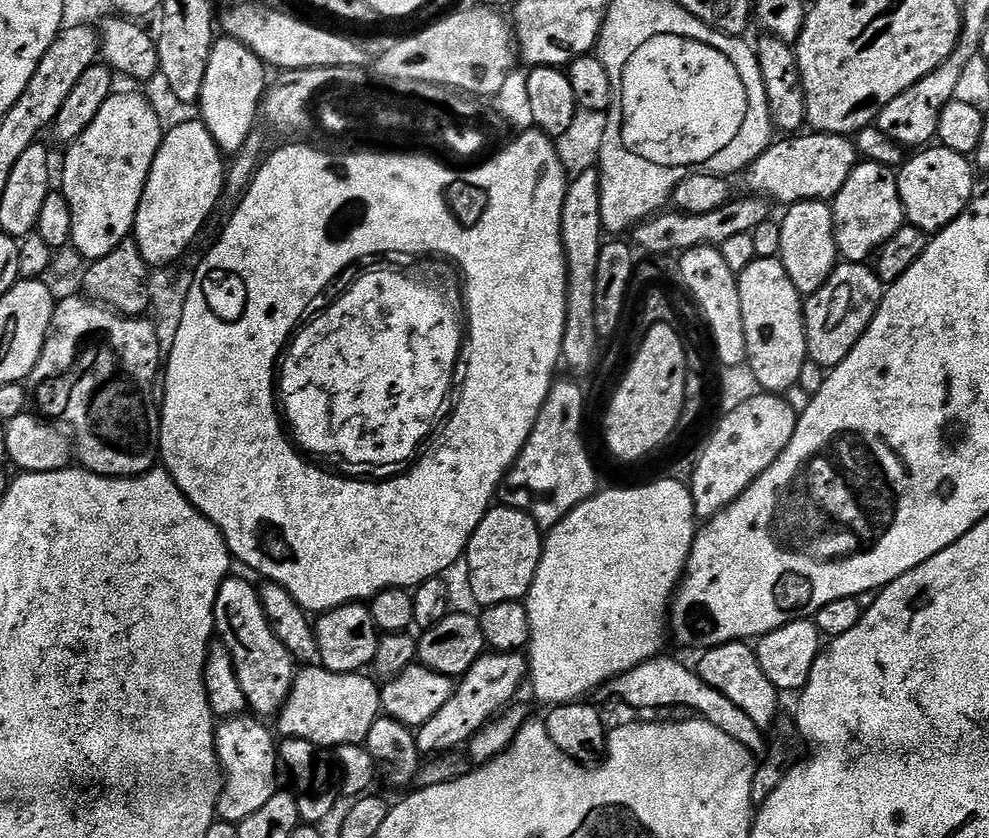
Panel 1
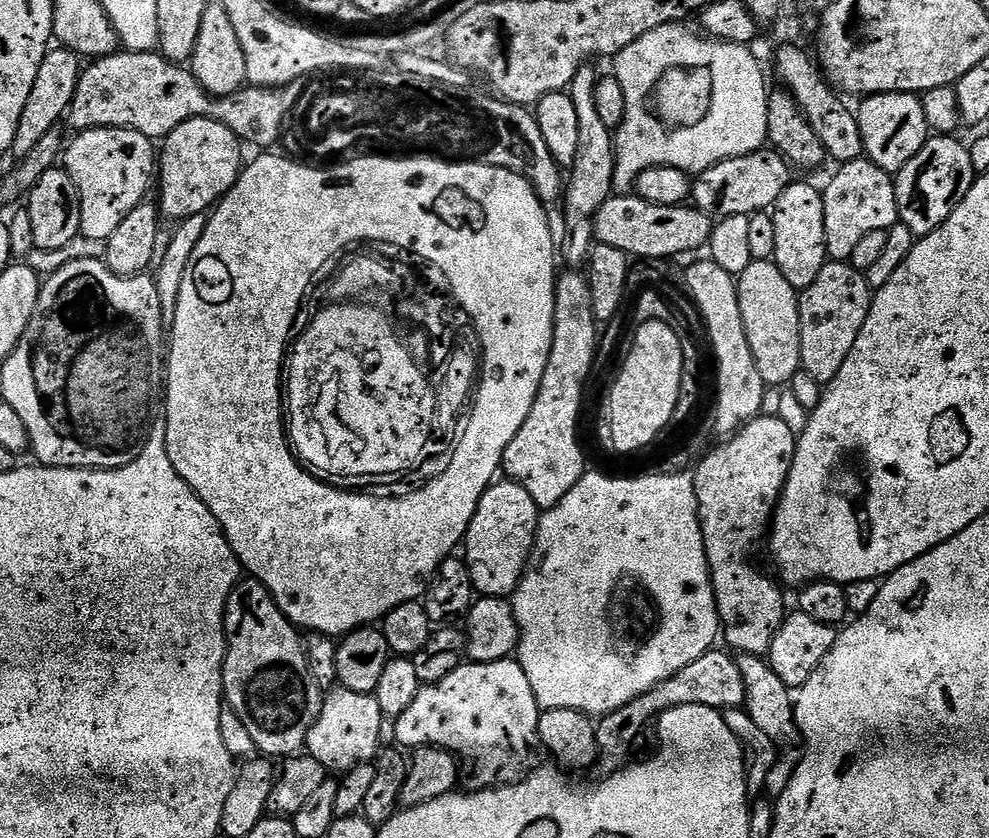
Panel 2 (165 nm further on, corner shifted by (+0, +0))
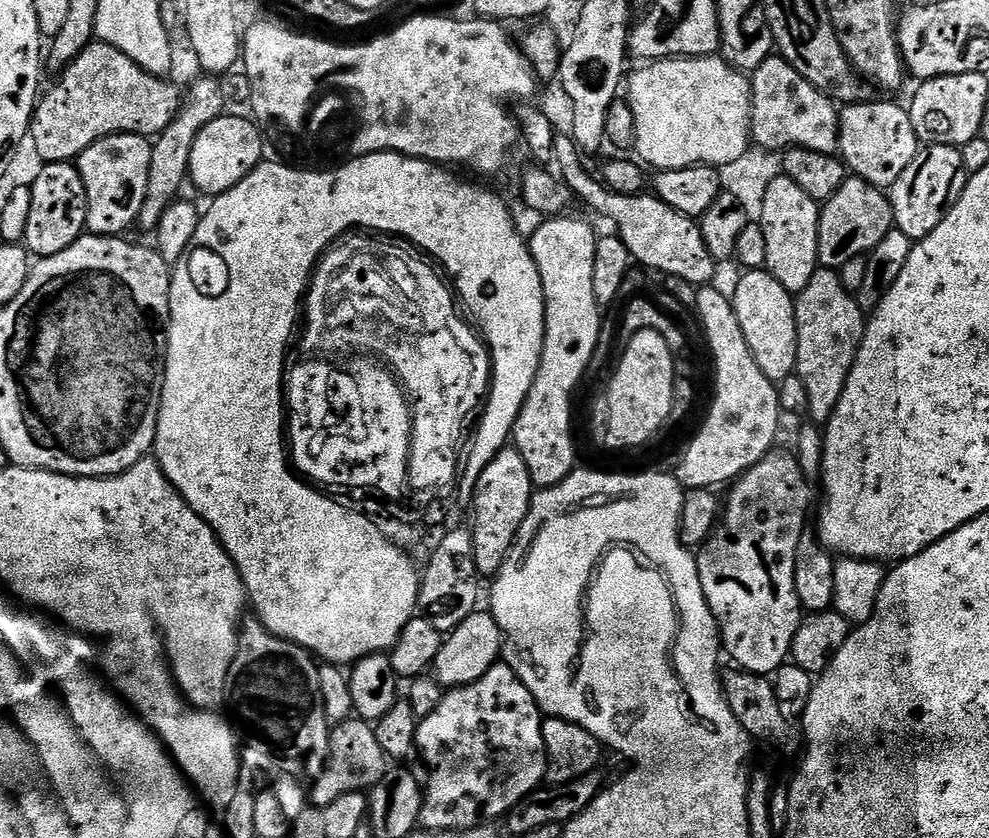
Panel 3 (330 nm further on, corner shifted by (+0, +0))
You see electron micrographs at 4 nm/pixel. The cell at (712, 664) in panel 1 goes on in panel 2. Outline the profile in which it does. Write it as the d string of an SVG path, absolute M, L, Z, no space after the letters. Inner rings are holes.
M742 654L737 659L737 664L745 684L744 709L750 714L750 718L753 718L754 722L765 731L777 754L777 758L773 759L765 784L765 793L776 800L785 792L804 753L803 736L796 724L794 696L791 689L788 689L763 657Z

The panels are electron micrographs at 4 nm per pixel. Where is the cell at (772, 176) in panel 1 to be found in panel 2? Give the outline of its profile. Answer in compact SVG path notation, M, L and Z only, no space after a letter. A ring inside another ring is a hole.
M775 150L753 152L751 156L723 160L699 173L693 179L690 200L699 212L713 218L752 216L776 205L782 190L793 183L791 174L790 165Z

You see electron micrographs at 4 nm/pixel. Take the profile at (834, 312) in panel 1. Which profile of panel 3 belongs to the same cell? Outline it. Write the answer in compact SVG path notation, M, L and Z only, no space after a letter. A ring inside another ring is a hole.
M817 267L814 278L795 297L796 306L796 371L802 378L809 396L808 416L817 425L827 425L829 418L838 406L838 398L842 398L842 390L846 386L846 378L850 378L850 370L854 366L854 358L860 349L866 327L866 314L861 310L855 295L840 281L841 273L834 268Z

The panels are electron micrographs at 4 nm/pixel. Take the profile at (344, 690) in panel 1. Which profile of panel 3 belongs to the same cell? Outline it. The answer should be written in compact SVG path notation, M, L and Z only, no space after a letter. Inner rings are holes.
M349 718L337 723L330 732L330 756L331 752L332 761L329 762L328 769L317 778L316 785L310 788L311 803L321 810L328 808L334 798L347 792L368 790L371 784L376 784L384 775L389 775L390 757L380 745L375 727L367 720Z

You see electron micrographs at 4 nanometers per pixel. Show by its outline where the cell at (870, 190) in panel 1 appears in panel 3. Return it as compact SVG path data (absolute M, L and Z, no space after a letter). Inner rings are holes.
M859 178L845 179L844 184L830 199L823 201L820 210L820 225L818 226L818 261L825 268L843 269L843 264L851 260L867 257L882 238L886 238L888 232L893 231L892 201L881 189L876 188L870 182Z

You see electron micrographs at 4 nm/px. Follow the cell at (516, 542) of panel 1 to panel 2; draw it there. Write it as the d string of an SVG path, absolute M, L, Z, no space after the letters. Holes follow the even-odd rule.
M497 479L482 494L462 541L462 559L468 566L472 587L480 596L508 598L515 593L532 558L541 515L530 493L510 479Z

